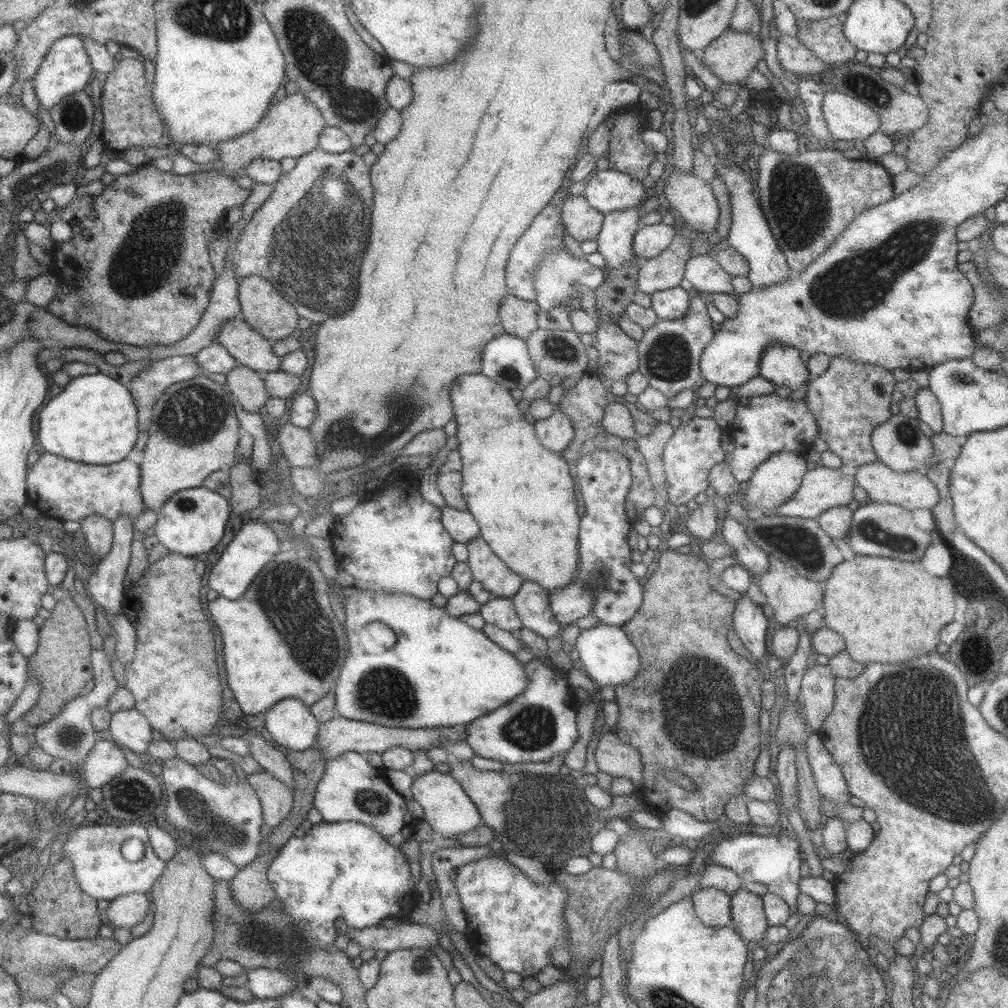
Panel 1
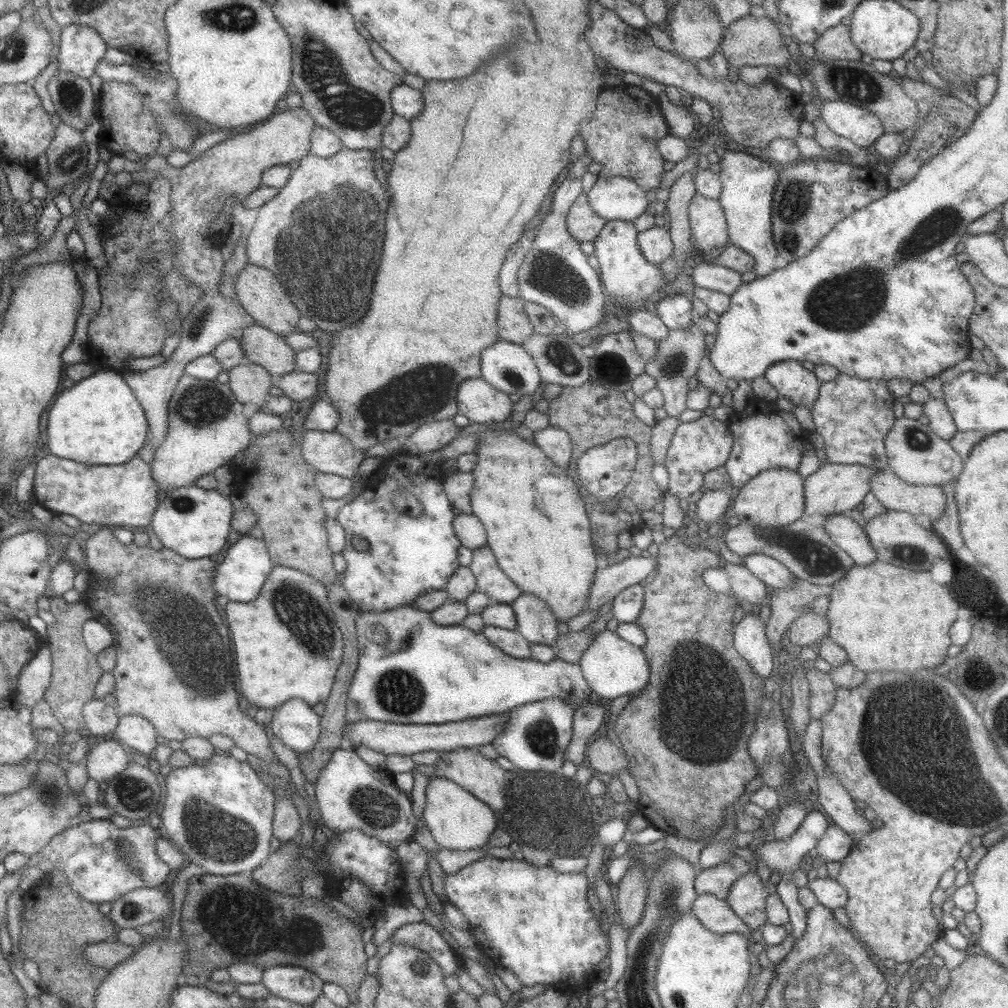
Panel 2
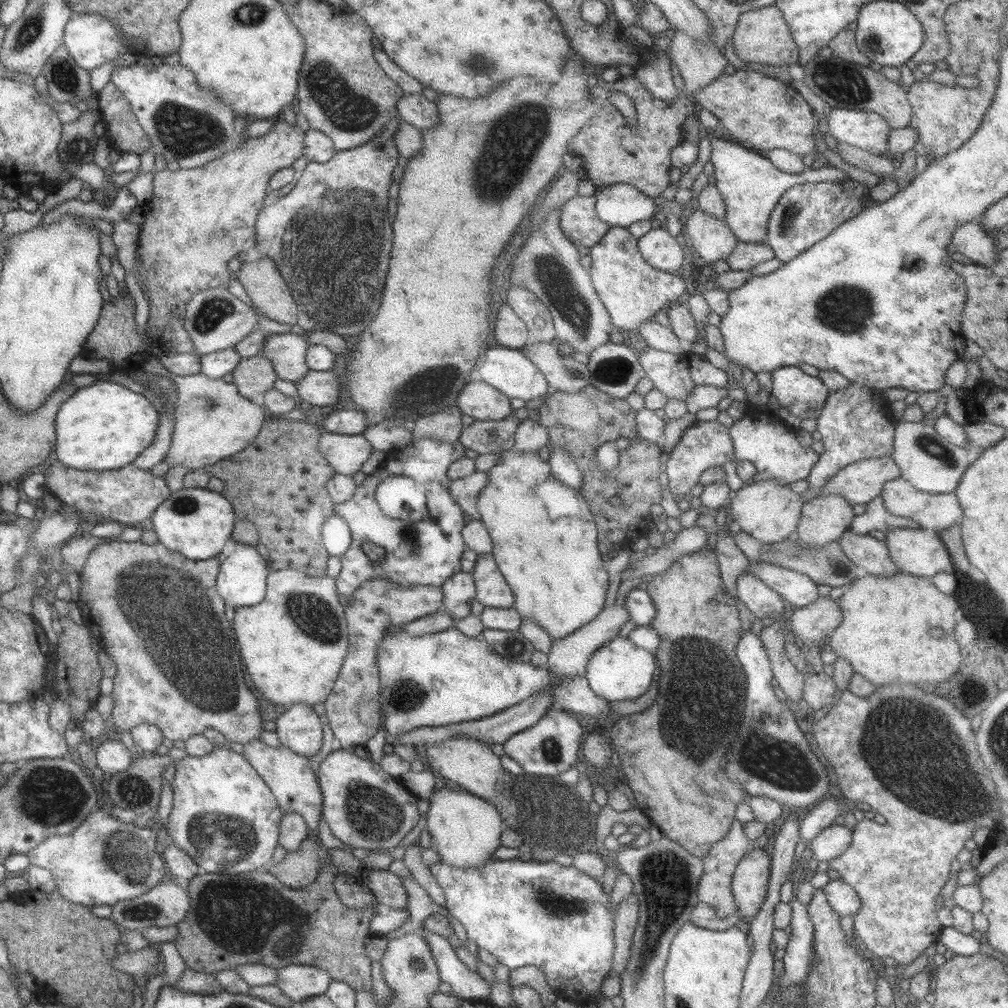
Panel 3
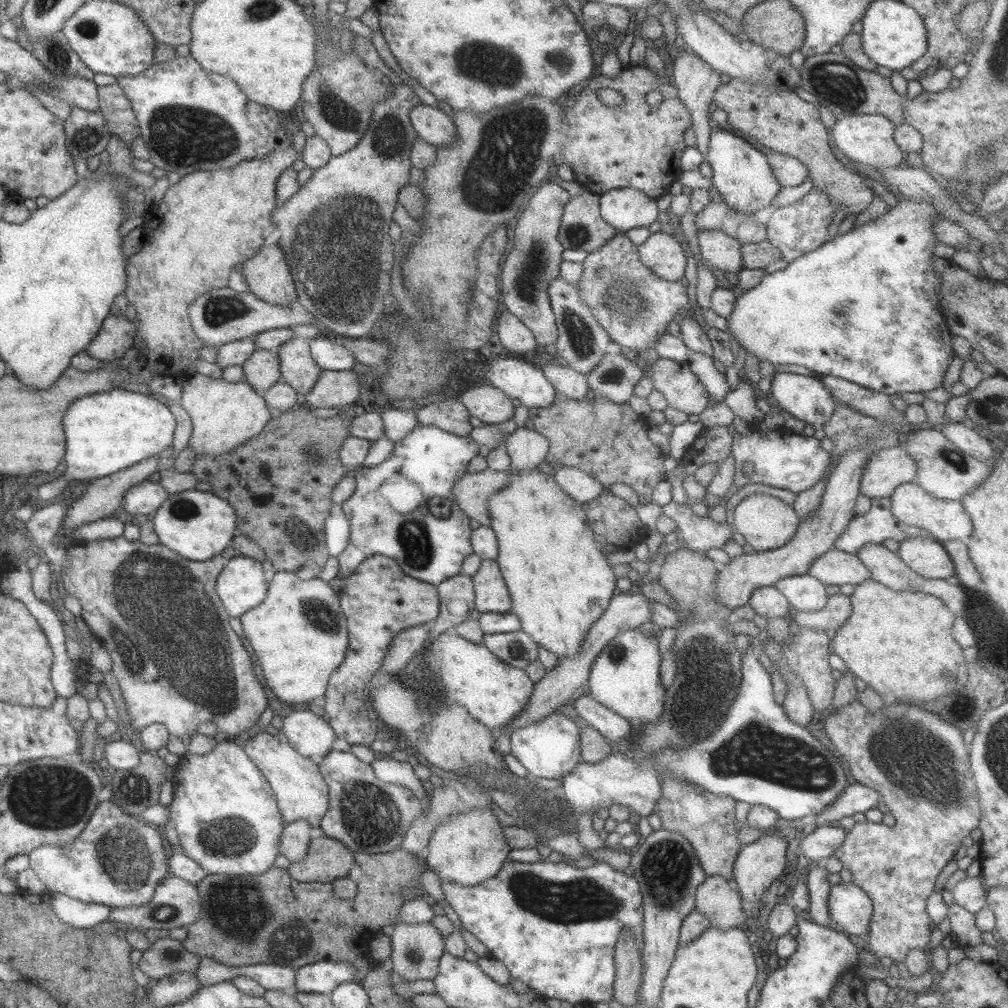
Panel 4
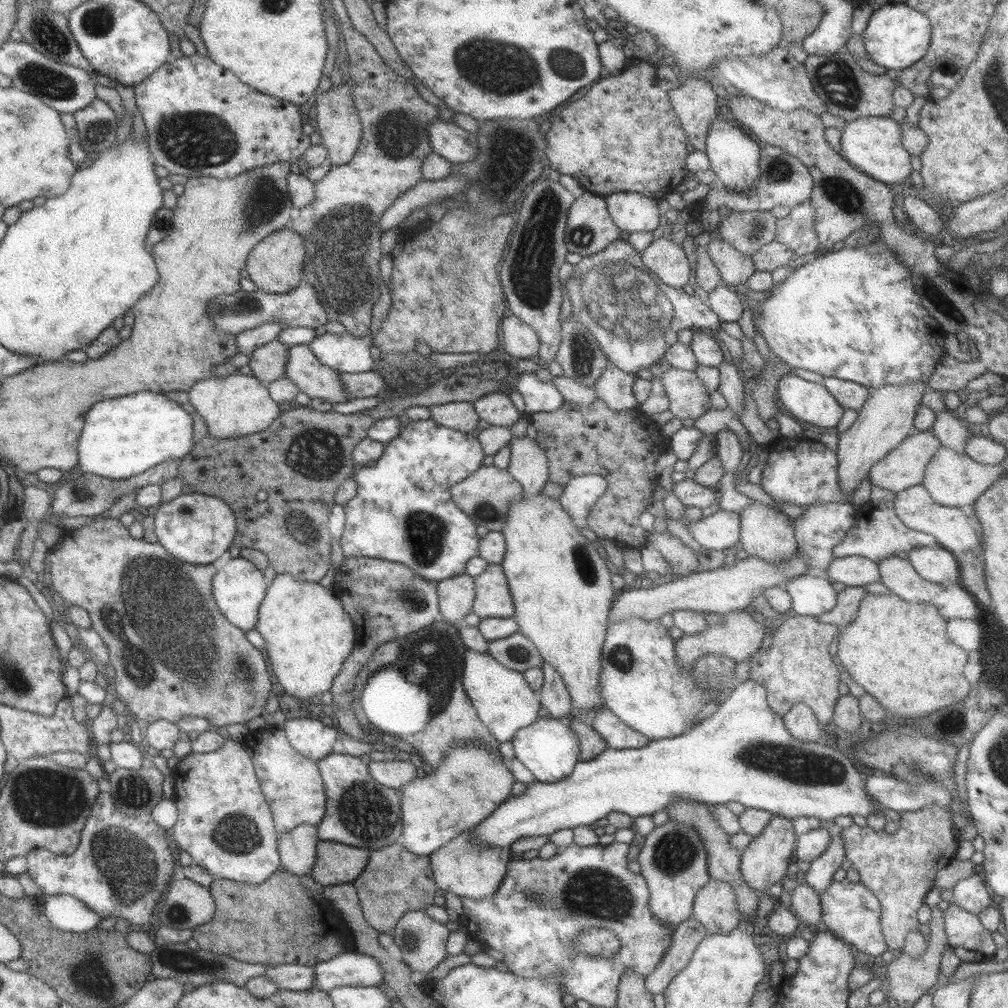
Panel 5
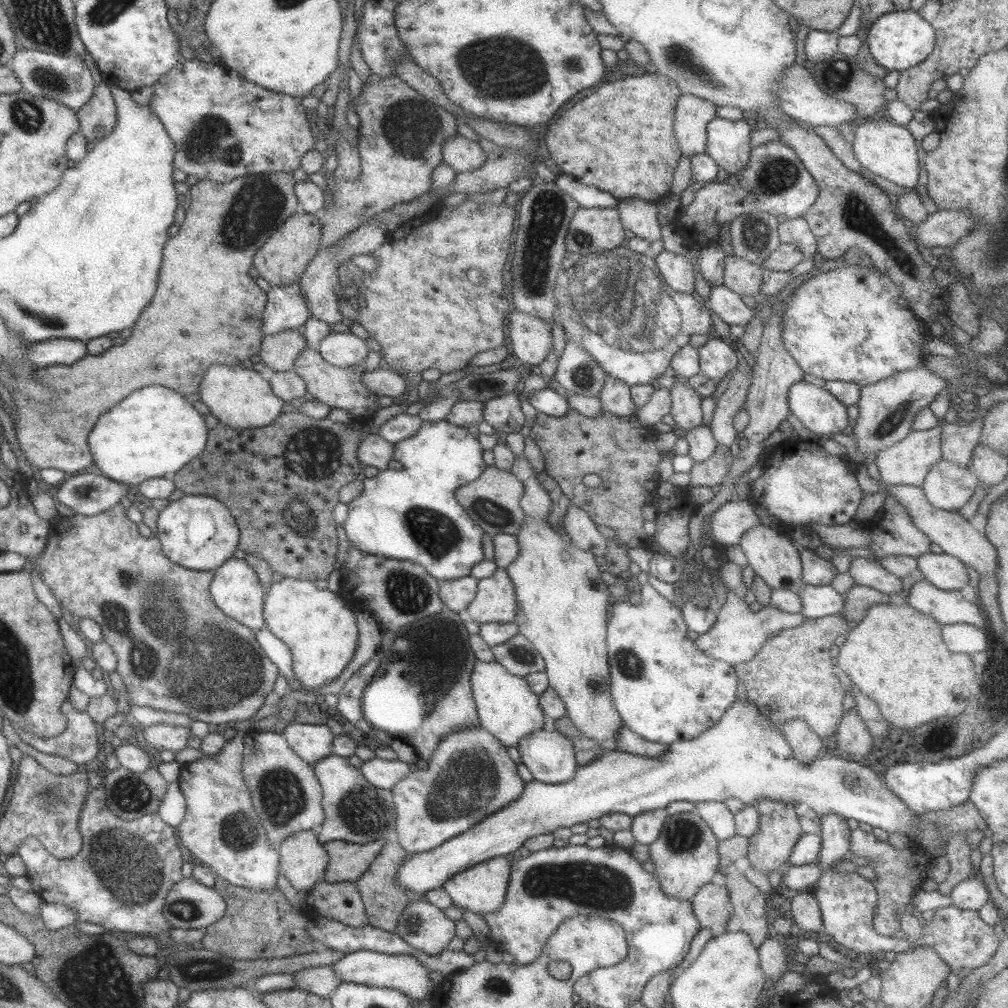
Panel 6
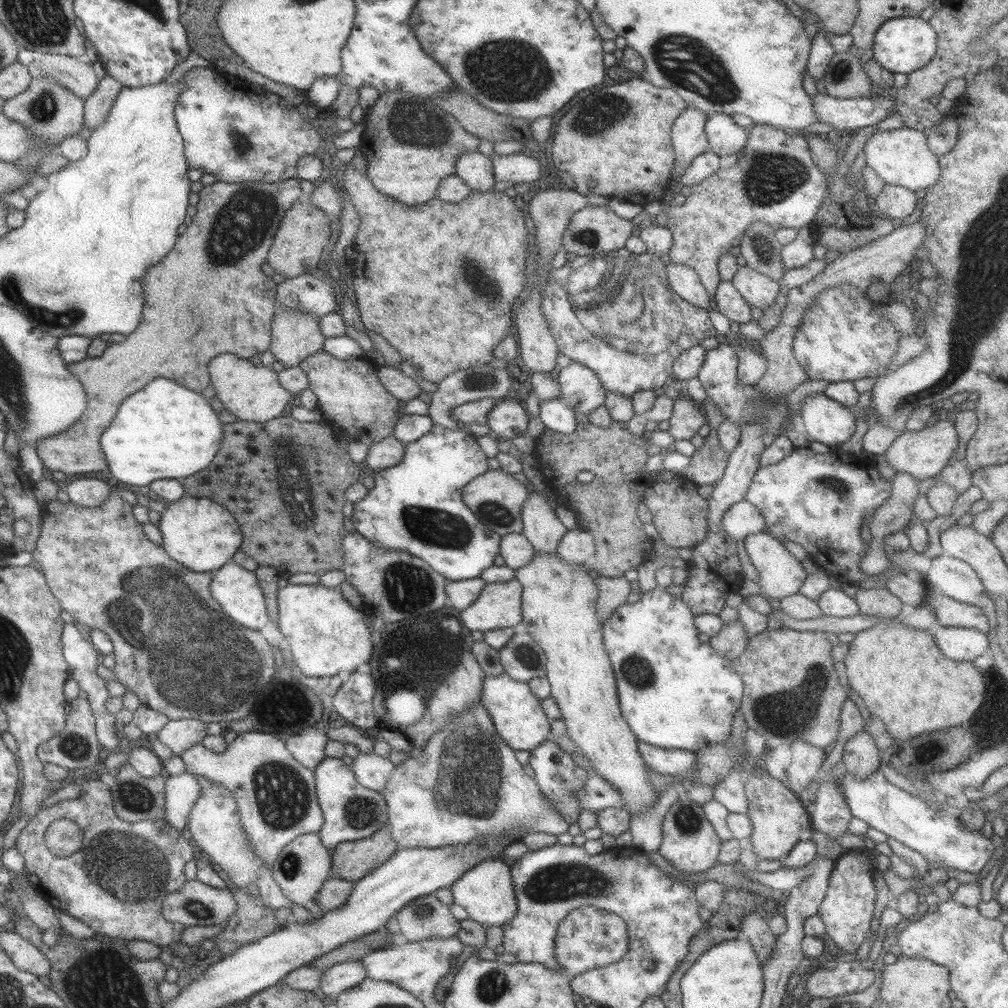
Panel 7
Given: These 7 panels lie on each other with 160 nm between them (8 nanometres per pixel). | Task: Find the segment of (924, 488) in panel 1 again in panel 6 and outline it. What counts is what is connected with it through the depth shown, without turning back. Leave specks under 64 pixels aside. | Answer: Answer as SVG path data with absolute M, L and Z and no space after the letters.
M888 485L887 492L895 496L896 500L906 509L907 515L928 538L931 543L938 546L943 553L959 558L965 565L975 568L980 576L992 575L997 578L996 548L987 539L985 534L974 529L972 523L959 512L942 510L934 506L925 495L922 487L912 485Z

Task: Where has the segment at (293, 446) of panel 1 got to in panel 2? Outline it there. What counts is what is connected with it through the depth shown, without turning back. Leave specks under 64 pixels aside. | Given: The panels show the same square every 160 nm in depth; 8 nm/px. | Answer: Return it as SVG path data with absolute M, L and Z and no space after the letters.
M304 430L300 438L301 456L320 473L342 475L354 480L366 450L356 450L352 443L334 431Z

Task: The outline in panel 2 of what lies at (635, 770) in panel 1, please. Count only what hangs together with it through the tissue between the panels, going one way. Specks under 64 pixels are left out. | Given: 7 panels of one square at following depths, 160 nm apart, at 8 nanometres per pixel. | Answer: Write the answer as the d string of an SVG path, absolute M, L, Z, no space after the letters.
M608 737L593 739L587 751L590 765L596 772L616 776L628 767L625 751Z

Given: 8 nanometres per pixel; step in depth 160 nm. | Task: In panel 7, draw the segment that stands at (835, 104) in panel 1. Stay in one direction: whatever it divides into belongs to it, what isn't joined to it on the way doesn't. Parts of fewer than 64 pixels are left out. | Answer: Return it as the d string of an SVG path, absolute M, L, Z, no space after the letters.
M908 128L879 130L872 133L863 147L866 164L873 168L885 184L905 186L916 192L920 188L932 186L940 176L939 157L927 145L926 131Z

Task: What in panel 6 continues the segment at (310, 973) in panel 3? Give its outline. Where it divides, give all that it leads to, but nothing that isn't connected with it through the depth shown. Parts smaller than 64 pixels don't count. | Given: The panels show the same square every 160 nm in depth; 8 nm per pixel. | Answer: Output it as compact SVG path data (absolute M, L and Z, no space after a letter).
M359 950L345 955L331 964L341 982L354 982L366 986L391 988L408 995L412 1000L431 1002L437 984L430 981L430 971L409 954L382 954L371 950Z

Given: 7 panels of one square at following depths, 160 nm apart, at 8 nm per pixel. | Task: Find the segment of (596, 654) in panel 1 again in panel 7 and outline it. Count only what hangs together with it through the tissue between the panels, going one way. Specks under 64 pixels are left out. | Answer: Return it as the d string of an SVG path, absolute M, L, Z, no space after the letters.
M658 587L643 593L637 602L626 602L616 608L603 624L603 641L615 672L619 707L632 732L642 743L696 752L730 739L734 713L741 708L744 683L733 669L731 660L720 656L709 642L698 639L699 630L694 617L681 596Z

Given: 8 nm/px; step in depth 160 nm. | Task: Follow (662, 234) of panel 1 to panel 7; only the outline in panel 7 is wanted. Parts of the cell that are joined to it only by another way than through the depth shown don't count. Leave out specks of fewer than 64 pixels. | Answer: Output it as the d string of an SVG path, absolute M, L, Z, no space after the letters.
M671 262L667 266L667 278L672 288L682 300L694 304L704 310L711 308L710 295L706 293L704 285L700 282L700 276L686 264Z

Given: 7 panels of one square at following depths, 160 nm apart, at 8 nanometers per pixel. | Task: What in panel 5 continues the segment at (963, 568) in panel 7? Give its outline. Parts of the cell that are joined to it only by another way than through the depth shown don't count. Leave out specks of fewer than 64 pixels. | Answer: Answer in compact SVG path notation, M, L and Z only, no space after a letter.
M941 547L914 548L908 552L908 558L916 572L930 582L944 584L947 580L960 579L959 561L955 554Z

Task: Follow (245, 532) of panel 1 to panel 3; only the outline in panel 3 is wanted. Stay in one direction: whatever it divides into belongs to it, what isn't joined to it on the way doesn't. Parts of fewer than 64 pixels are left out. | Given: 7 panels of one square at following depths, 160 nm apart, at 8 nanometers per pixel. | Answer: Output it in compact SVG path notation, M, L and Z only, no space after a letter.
M236 541L234 552L222 557L217 591L234 608L254 606L264 600L270 568L255 546Z

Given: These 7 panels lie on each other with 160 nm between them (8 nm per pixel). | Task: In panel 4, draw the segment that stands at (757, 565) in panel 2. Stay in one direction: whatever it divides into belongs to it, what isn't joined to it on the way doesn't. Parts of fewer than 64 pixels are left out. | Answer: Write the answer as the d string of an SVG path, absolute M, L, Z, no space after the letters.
M807 572L781 578L774 585L788 599L793 612L821 610L829 597L826 585Z

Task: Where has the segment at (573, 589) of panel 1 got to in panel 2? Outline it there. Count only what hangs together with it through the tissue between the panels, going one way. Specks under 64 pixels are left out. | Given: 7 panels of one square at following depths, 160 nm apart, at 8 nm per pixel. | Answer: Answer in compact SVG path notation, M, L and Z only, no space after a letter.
M630 556L613 563L611 566L601 565L595 572L595 577L589 592L583 612L600 609L604 604L630 585L643 584L655 572L657 559L654 556Z

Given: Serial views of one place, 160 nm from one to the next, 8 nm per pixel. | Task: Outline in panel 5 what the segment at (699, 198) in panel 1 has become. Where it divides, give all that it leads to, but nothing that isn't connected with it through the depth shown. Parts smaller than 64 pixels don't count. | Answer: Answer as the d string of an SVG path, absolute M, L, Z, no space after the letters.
M710 239L706 246L712 262L718 268L724 285L744 285L750 276L756 272L750 255L736 250L724 239Z

